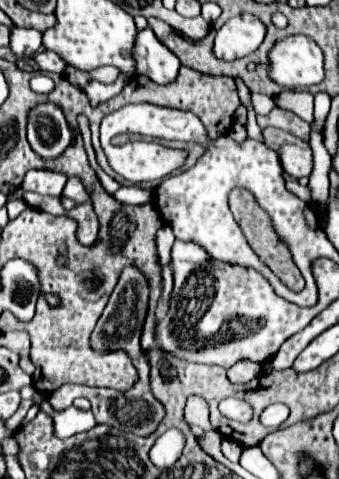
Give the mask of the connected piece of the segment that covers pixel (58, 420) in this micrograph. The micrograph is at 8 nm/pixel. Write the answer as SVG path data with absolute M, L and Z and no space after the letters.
M44 402L40 408L42 408L42 412L50 414L50 418L54 420L54 436L58 436L58 438L68 438L68 436L86 432L96 426L94 414L90 410L82 412L74 406L66 408L66 410L54 410L48 402Z

